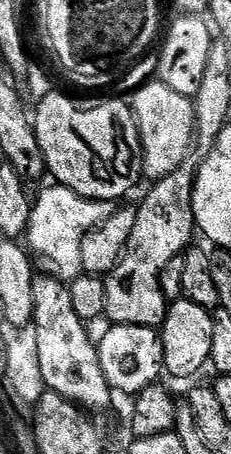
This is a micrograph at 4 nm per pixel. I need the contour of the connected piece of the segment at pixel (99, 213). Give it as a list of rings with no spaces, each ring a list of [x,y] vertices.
[[[49,184],[38,198],[36,195],[33,202],[27,231],[28,249],[34,255],[37,253],[54,270],[50,271],[58,279],[72,280],[82,273],[81,245],[87,232],[91,232],[96,226],[102,226],[113,214],[114,209],[112,202],[92,202],[89,198],[67,189],[66,186]]]

